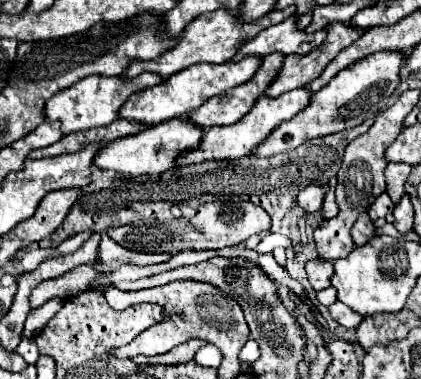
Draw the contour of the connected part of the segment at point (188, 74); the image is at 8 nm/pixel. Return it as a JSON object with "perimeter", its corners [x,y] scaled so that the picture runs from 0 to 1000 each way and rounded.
{"perimeter":[[[589,145],[570,161],[537,161],[537,166],[466,166],[409,203],[399,203],[390,219],[371,224],[371,230],[352,230],[337,240],[323,240],[299,277],[285,288],[285,309],[309,314],[309,319],[333,319],[342,330],[371,330],[413,309],[442,309],[451,303],[451,293],[470,288],[480,272],[489,272],[499,256],[532,245],[551,230],[565,230],[575,219],[584,219],[589,208],[599,208],[599,198],[613,187],[613,177],[622,172],[622,150],[613,145]]]}

